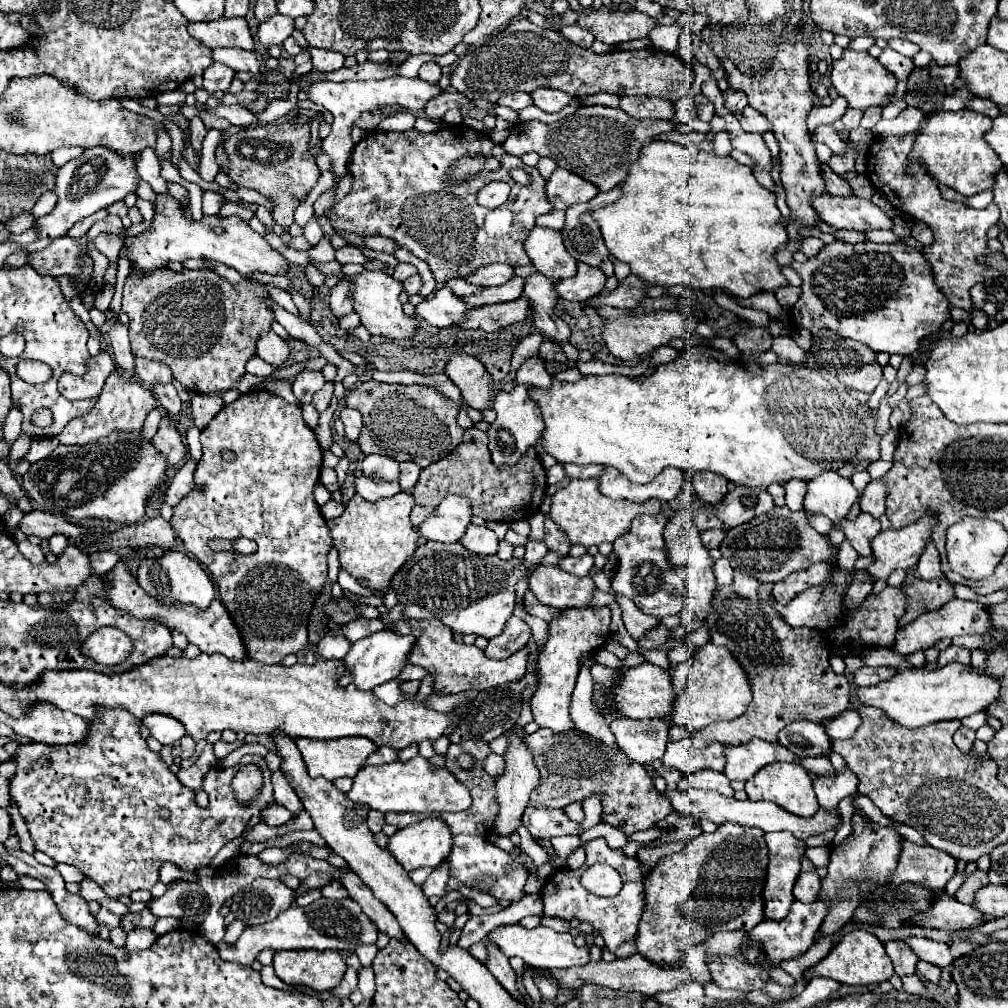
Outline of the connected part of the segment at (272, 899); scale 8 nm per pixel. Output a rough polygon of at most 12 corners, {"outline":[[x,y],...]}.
{"outline":[[256,878],[232,898],[230,912],[264,924],[288,910],[294,890]]}

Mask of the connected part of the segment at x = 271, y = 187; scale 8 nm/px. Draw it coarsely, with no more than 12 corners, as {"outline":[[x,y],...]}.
{"outline":[[308,124],[252,126],[224,142],[238,186],[290,226],[320,168]]}

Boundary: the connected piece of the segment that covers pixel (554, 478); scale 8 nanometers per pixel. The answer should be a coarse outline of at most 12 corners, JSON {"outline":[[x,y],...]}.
{"outline":[[562,464],[546,470],[548,485],[556,485],[565,477]]}

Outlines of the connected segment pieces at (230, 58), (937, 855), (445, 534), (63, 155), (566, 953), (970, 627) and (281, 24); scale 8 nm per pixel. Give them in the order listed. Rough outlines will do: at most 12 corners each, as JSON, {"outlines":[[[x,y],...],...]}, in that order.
{"outlines":[[[216,48],[214,60],[236,72],[260,74],[254,52]],[[904,838],[890,884],[942,890],[958,860]],[[446,496],[420,524],[424,540],[458,542],[472,524],[466,496]],[[58,148],[52,152],[52,162],[62,166],[80,156],[84,148]],[[502,924],[486,938],[532,968],[590,962],[588,946],[546,926]],[[954,598],[898,630],[892,650],[908,656],[942,638],[984,634],[984,604]],[[274,14],[260,24],[264,46],[282,44],[294,32],[294,20]]]}

